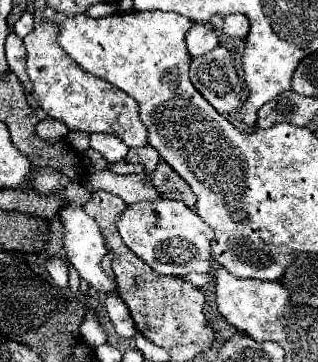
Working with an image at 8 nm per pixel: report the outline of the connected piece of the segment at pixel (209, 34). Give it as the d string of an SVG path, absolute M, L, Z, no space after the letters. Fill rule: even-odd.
M196 23L188 33L186 33L186 45L192 57L200 57L206 55L208 51L212 51L214 47L220 45L216 31L210 25L202 25Z

